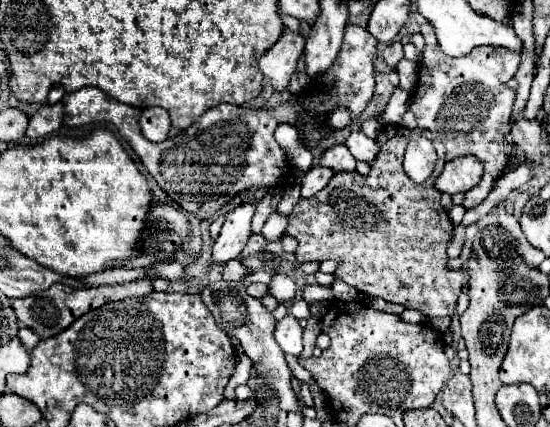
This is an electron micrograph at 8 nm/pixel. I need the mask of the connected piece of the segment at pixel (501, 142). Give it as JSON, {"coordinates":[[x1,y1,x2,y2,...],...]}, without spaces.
{"coordinates":[[430,22,420,26,420,34,426,40,426,48,422,52,418,86,412,94,410,110,418,126,428,128,446,146,446,160,472,154,484,164,482,180,462,202,466,208,472,208,488,196,494,180,502,176,508,164,506,136,510,134,512,102,516,96,508,80,514,78,520,66,520,54,504,48,476,48,462,58,450,58,440,50]]}

